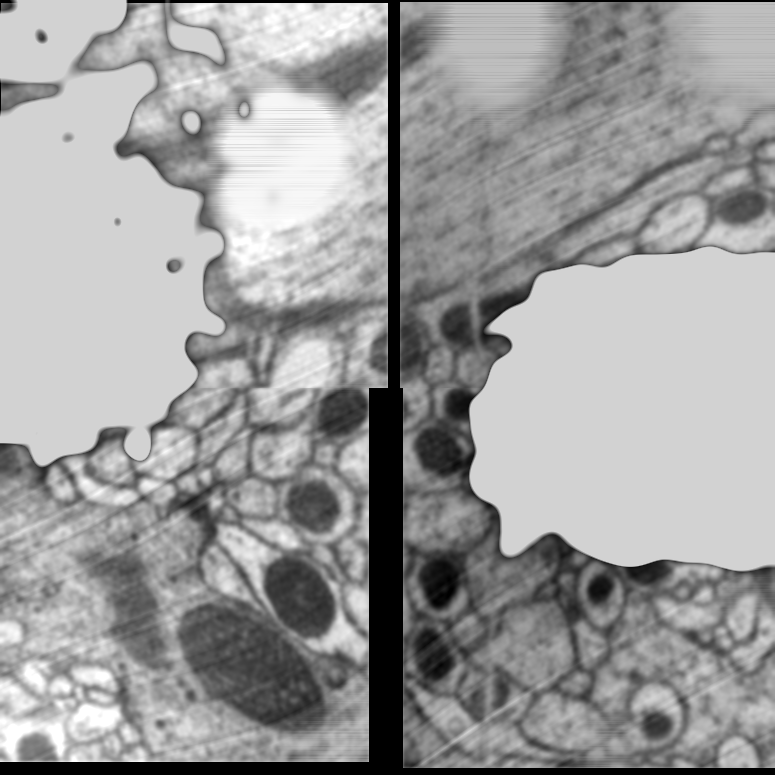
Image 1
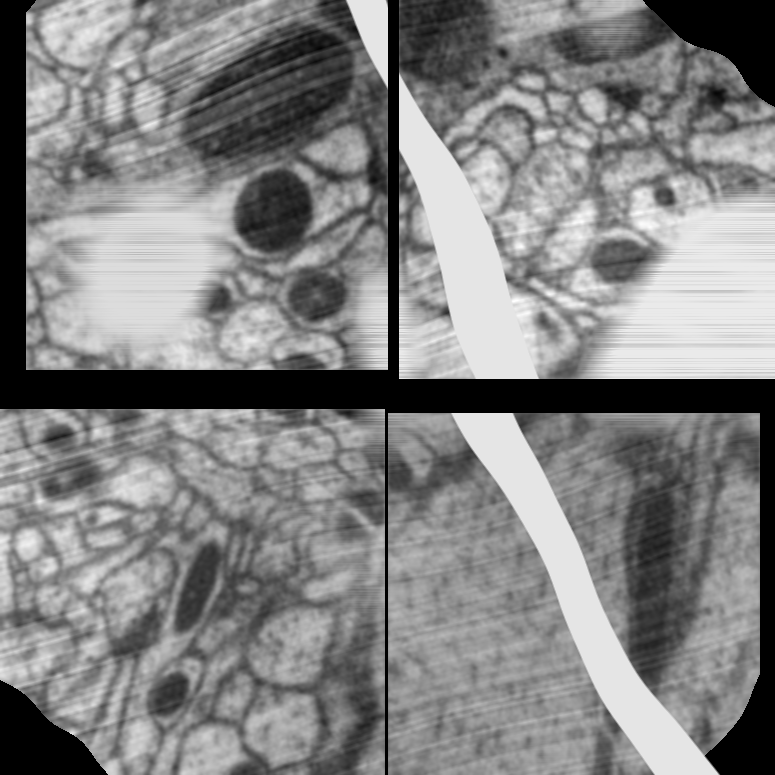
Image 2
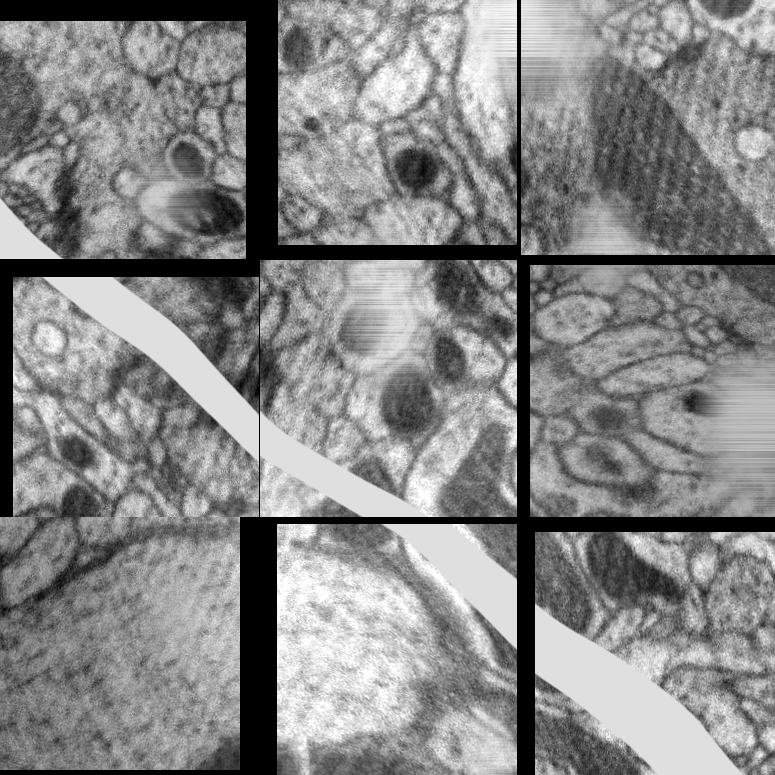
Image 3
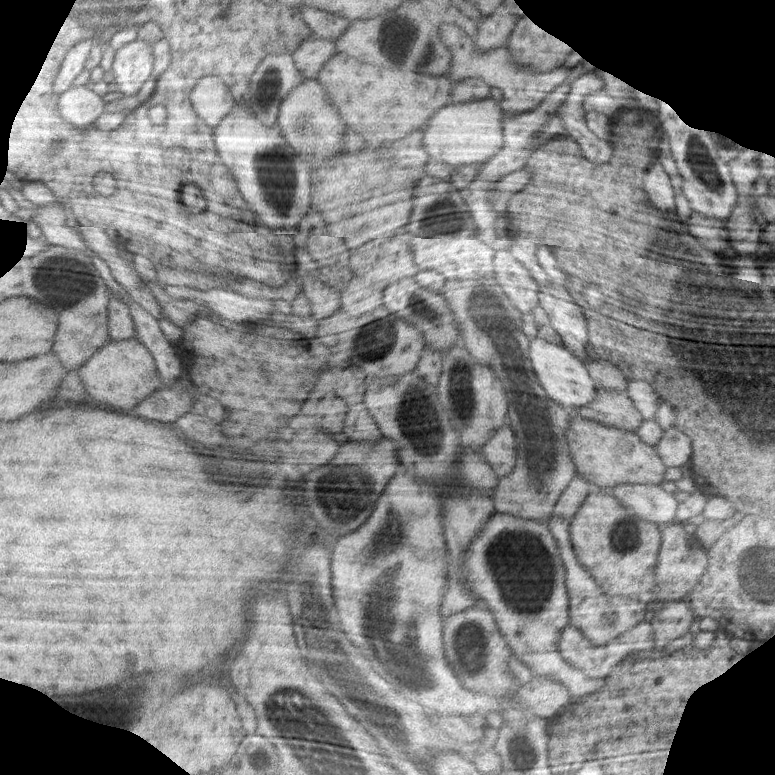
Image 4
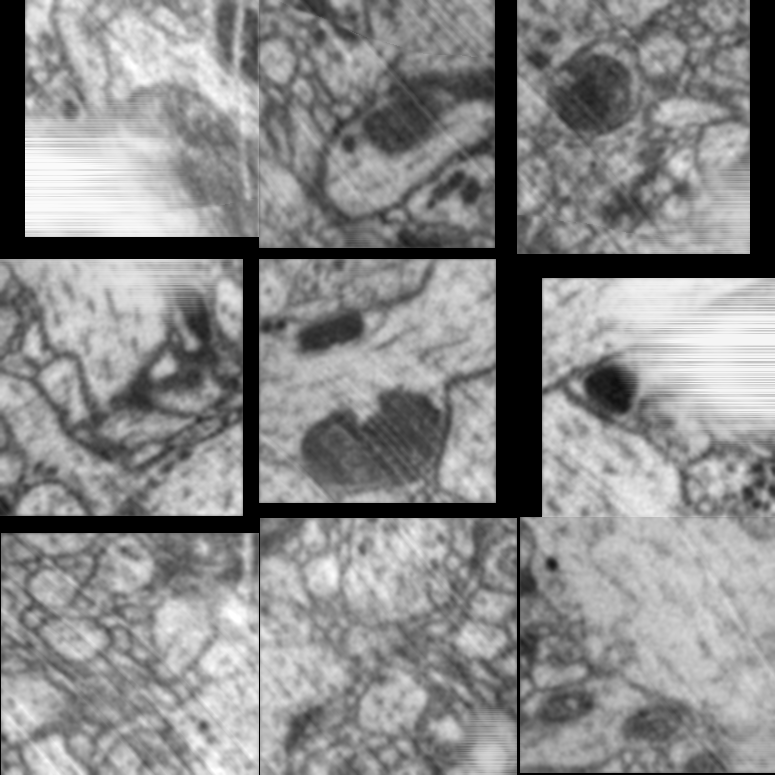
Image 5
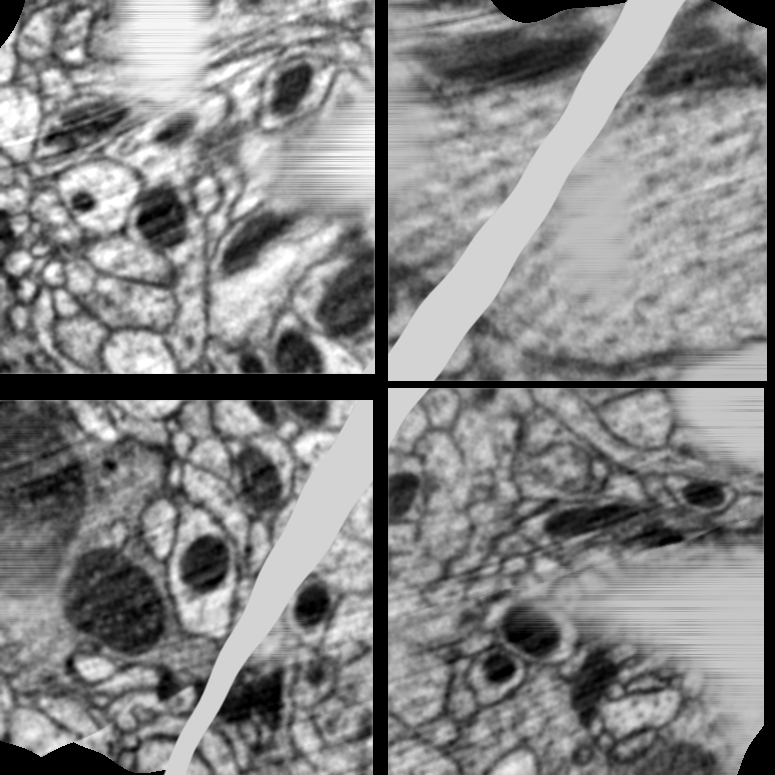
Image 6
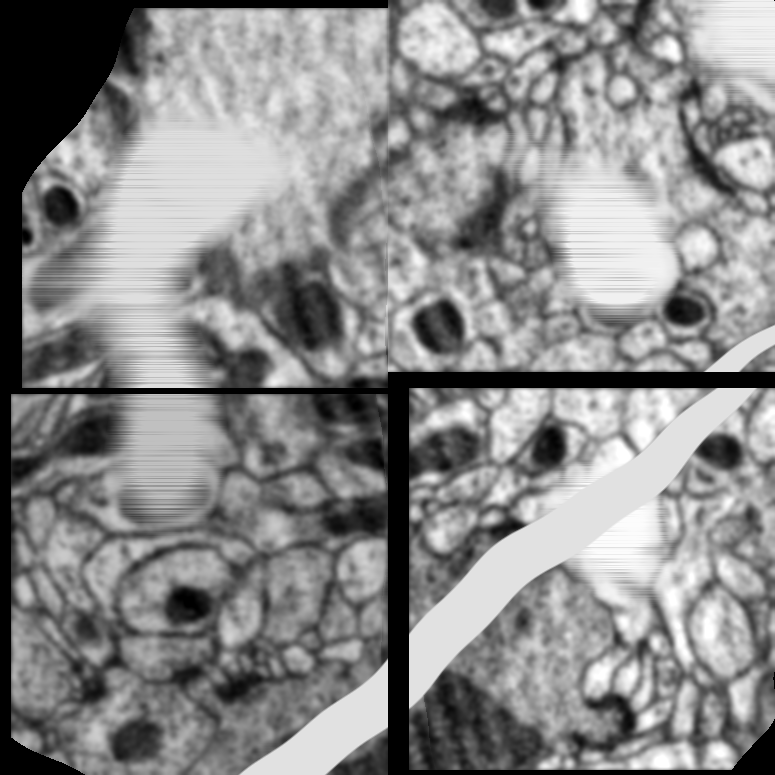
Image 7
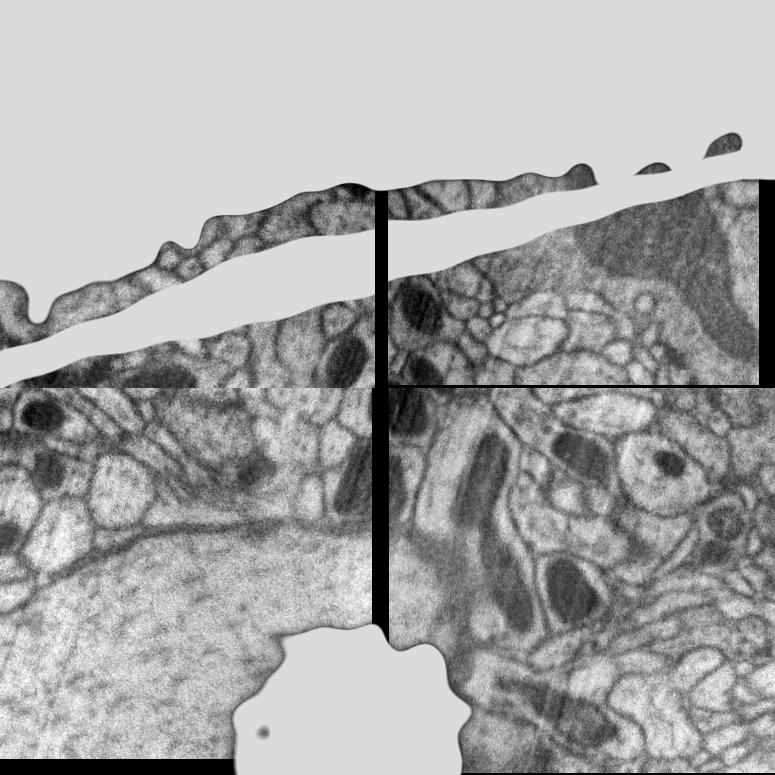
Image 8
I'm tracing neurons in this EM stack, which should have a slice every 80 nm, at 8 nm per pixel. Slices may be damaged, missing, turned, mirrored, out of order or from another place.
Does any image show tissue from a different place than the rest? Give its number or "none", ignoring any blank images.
5

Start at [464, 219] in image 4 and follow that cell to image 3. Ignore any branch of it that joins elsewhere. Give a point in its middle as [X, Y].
[415, 165]

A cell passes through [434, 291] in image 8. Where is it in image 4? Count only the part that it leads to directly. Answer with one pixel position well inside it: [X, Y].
[490, 324]

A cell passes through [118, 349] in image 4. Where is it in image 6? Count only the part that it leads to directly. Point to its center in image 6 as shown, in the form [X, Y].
[642, 421]

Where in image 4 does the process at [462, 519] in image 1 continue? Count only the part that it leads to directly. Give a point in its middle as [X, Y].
[461, 256]

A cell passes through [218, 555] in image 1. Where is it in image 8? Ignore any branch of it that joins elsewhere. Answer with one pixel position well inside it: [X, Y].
[485, 194]

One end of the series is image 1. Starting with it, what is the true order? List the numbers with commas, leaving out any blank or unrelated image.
1, 2, 6, 8, 3, 7, 4

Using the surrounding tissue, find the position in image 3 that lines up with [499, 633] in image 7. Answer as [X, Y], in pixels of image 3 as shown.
[552, 168]

